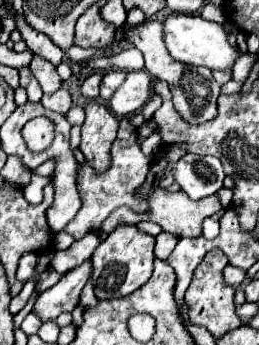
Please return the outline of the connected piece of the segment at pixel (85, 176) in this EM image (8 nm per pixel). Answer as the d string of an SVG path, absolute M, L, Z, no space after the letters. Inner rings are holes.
M130 117L120 119L120 129L118 129L118 137L112 143L112 165L104 171L104 173L96 173L96 169L92 169L88 165L88 161L84 161L78 171L76 171L76 187L82 199L82 209L80 213L64 227L66 233L70 233L74 239L82 239L86 233L90 231L98 231L104 223L104 219L118 207L126 205L136 213L146 213L148 211L148 203L140 201L134 197L134 189L138 189L144 179L146 173L150 171L150 159L146 159L140 151L140 145L136 143L136 127L130 123Z

